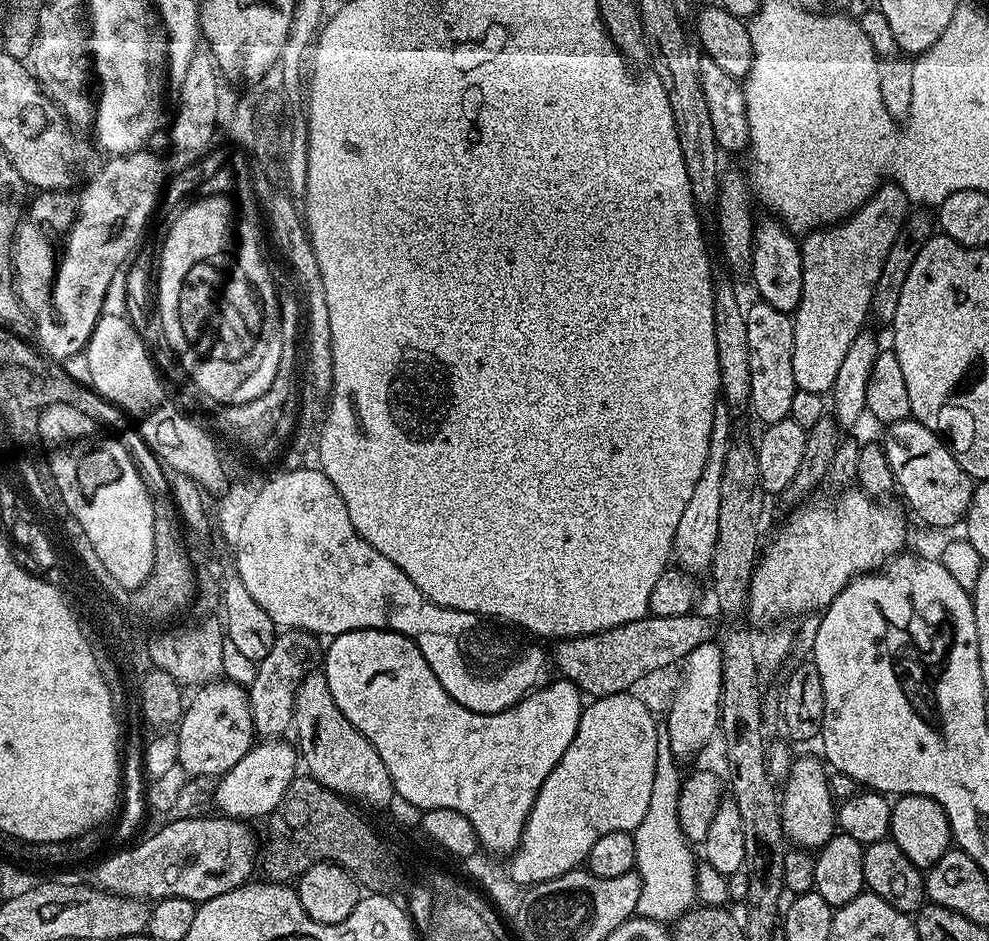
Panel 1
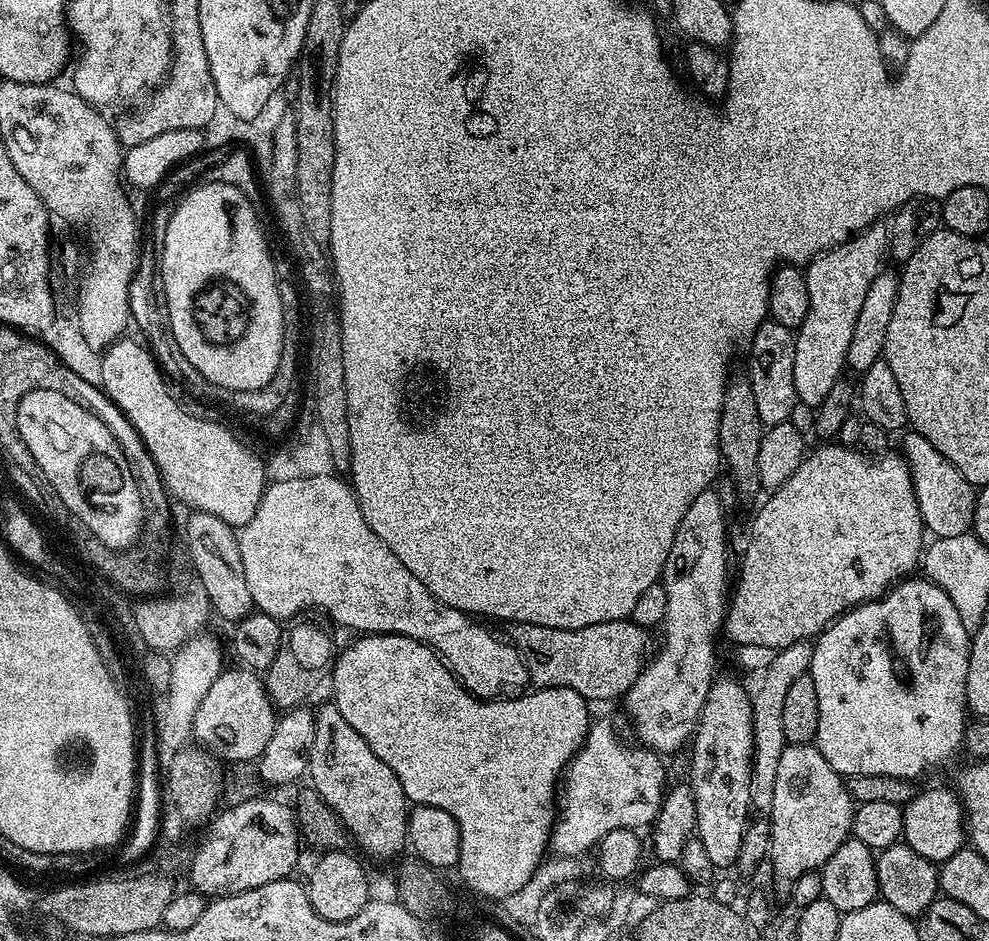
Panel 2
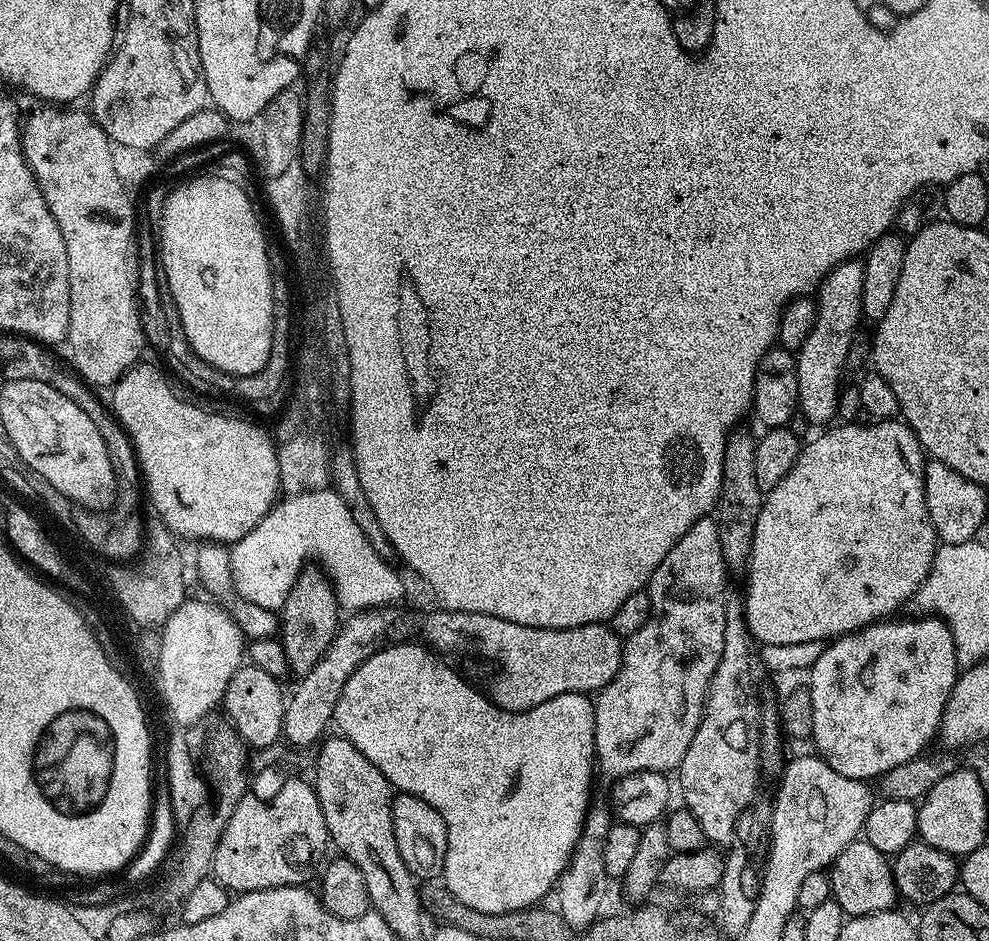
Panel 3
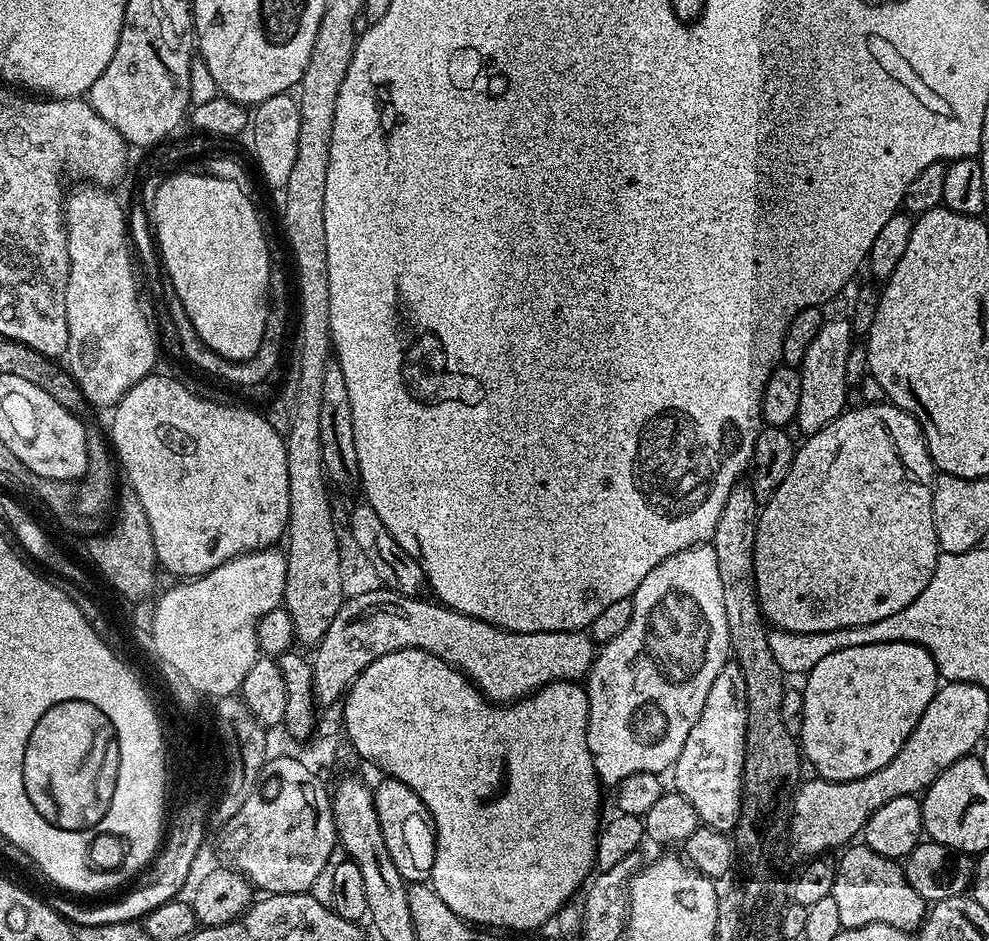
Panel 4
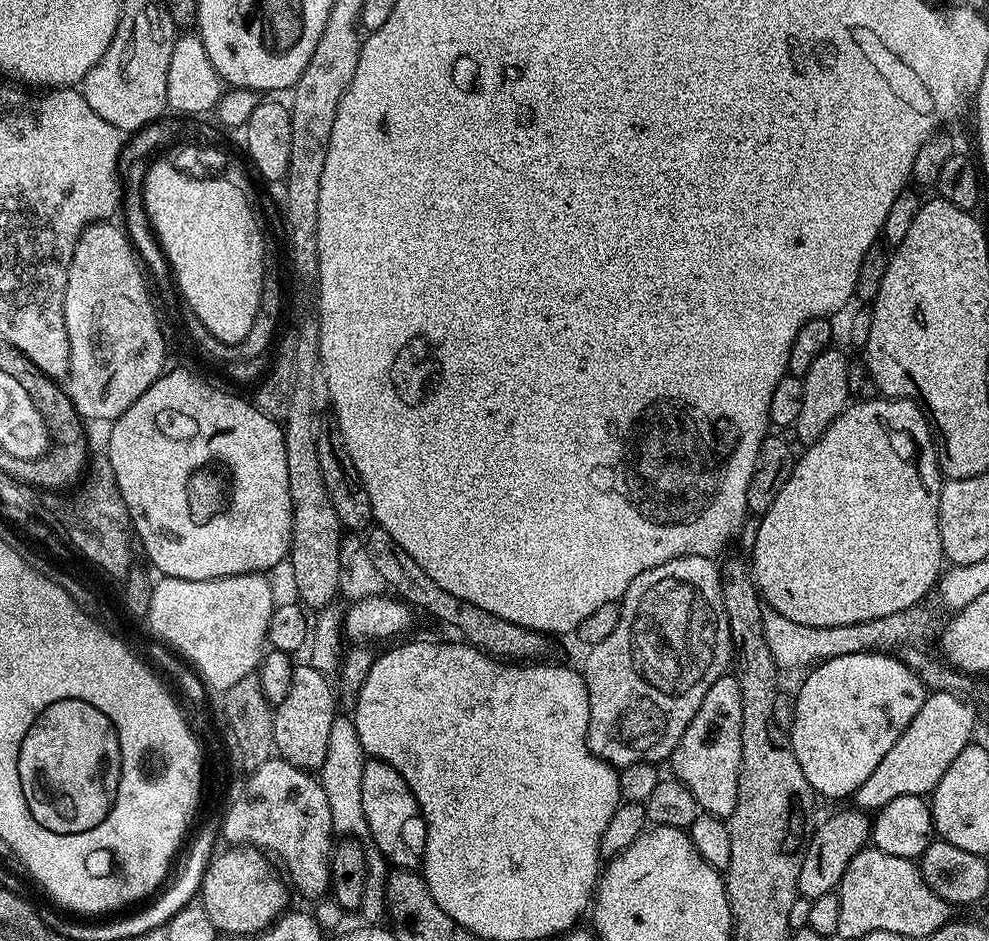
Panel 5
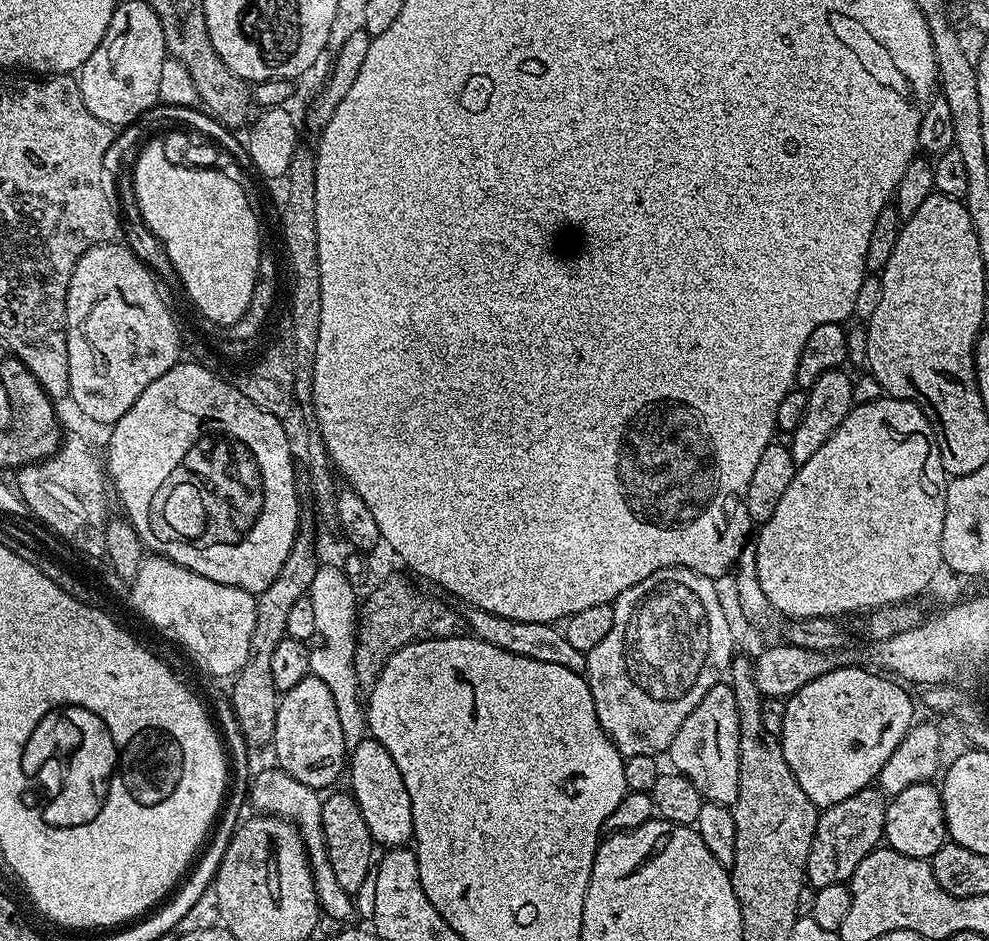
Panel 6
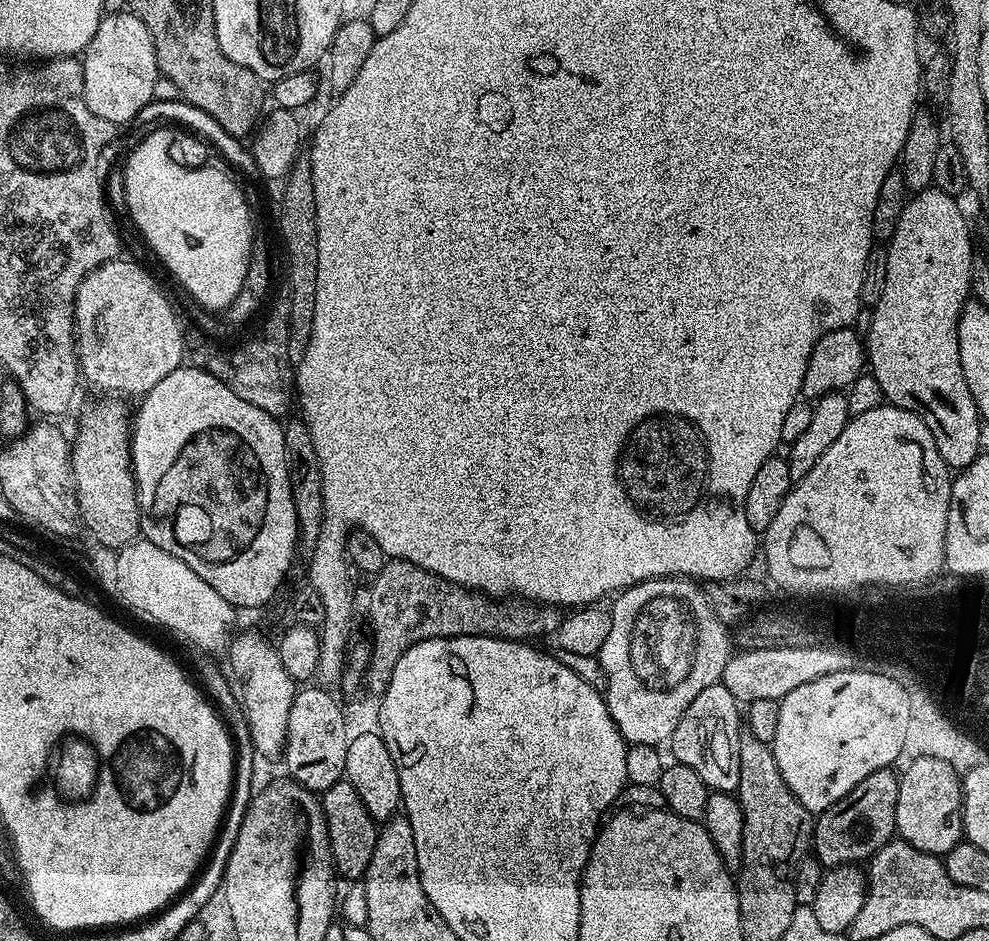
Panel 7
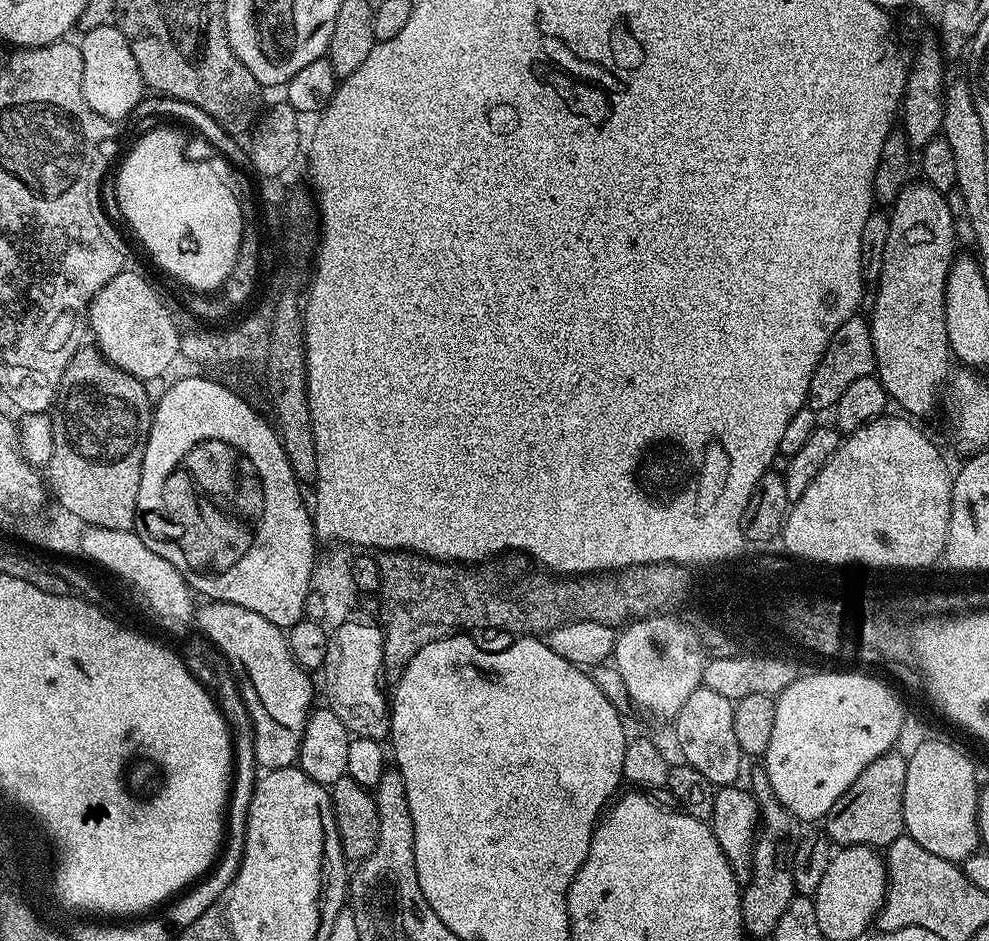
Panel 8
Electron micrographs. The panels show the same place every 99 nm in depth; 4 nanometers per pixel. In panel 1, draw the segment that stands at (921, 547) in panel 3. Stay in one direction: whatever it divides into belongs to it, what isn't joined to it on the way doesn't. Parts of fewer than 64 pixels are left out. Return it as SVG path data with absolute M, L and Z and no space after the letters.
M844 490L840 492L841 496L833 502L832 508L808 508L809 506L800 506L788 516L788 521L777 530L772 536L772 541L765 543L762 548L762 555L757 559L756 568L752 571L752 581L750 582L750 594L748 595L748 606L746 616L749 616L756 624L776 624L779 620L788 620L791 616L803 618L809 614L823 613L825 608L842 594L842 590L851 580L858 576L866 576L869 572L875 572L883 569L893 558L901 555L905 551L904 539L908 536L908 528L904 525L904 516L896 508L887 508L884 502L870 497L859 490Z

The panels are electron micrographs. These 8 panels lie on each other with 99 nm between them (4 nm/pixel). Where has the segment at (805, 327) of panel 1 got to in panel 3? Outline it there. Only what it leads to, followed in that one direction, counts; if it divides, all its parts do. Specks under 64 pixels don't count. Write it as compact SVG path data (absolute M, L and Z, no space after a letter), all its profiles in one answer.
M859 259L843 260L834 271L821 282L818 289L816 321L814 330L806 342L795 353L798 370L798 412L813 425L827 425L828 419L837 415L837 404L842 389L840 375L846 372L844 363L856 335L862 324L862 282L864 265Z

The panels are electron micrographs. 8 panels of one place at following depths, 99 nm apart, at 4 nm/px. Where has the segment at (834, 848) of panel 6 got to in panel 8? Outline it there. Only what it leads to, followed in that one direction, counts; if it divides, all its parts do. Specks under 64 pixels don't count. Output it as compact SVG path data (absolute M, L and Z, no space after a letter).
M893 750L874 758L858 778L830 806L822 821L823 831L827 832L833 845L853 848L866 846L877 850L887 849L898 837L905 835L904 830L904 791L906 790L907 759Z

